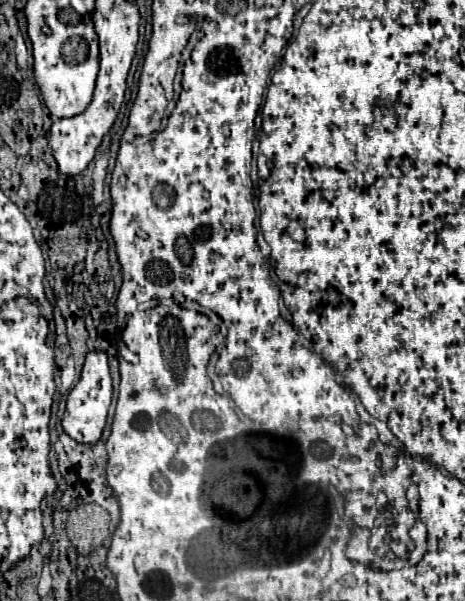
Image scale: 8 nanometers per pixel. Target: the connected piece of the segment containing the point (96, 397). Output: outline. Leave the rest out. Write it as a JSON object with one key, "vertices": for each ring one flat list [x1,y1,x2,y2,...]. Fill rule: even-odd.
{"vertices":[[105,352,87,354,81,378,79,378,77,386,67,396,67,408,65,408,65,414,61,418,63,430,71,438,75,438,77,442,85,442,85,444,97,442,101,438,101,432,103,432,103,426,105,426,107,410,109,410,109,404,111,404,111,392,113,392,113,388,111,388,107,354]]}

